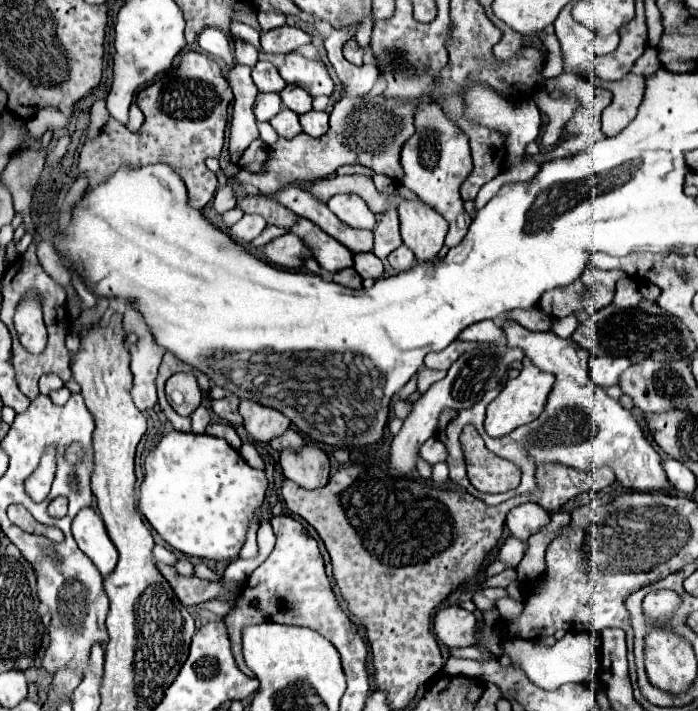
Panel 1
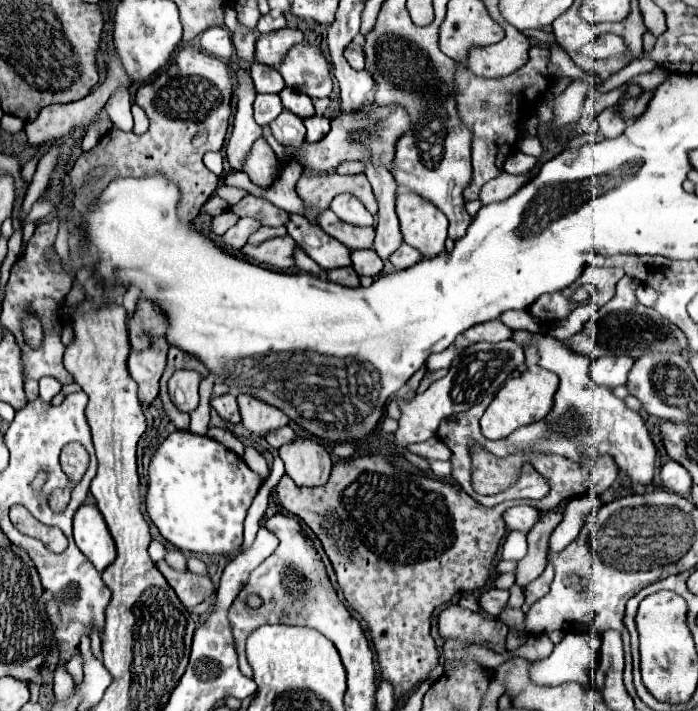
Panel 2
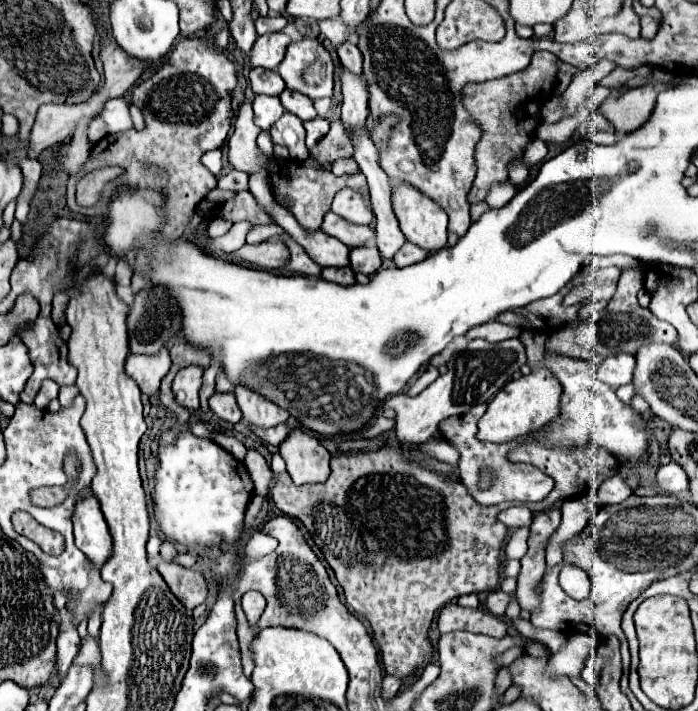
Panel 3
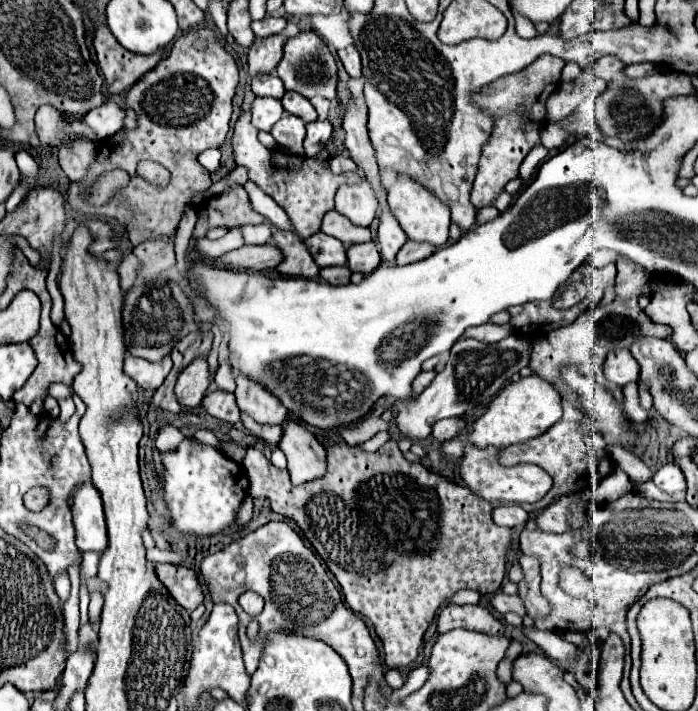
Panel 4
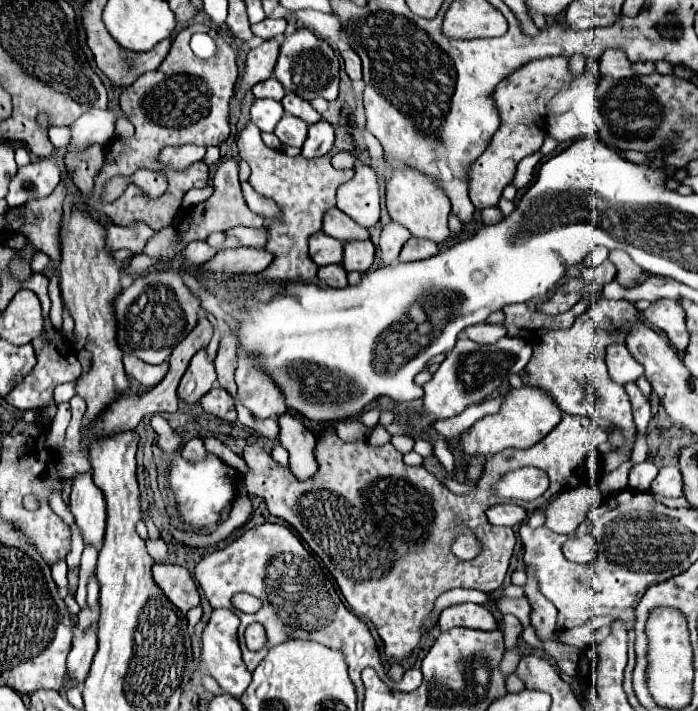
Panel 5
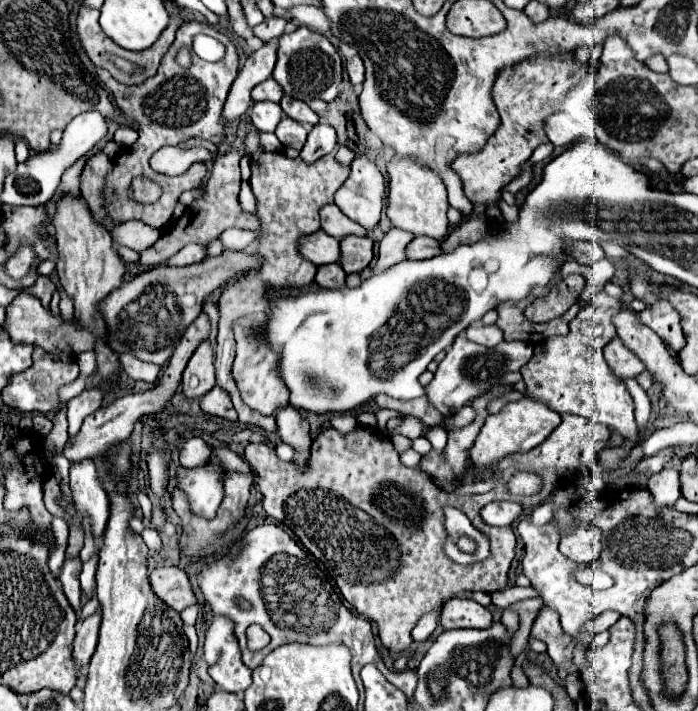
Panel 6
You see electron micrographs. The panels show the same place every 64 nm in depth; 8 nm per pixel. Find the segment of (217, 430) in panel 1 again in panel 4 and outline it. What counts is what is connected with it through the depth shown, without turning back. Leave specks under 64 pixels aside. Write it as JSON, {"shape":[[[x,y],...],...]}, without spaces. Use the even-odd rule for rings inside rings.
{"shape":[[[230,441],[230,442],[221,442],[221,446],[226,452],[226,454],[233,459],[235,462],[241,463],[244,455],[245,455],[245,449],[240,446],[238,446],[236,443]]]}

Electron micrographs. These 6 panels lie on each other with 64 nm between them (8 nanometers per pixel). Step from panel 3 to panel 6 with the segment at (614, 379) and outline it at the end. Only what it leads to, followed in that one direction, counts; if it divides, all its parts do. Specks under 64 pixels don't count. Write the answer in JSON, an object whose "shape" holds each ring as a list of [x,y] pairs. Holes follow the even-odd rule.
{"shape":[[[618,336],[604,348],[604,356],[608,366],[620,380],[634,378],[644,370],[644,362],[636,354],[632,354],[632,350],[628,350]]]}

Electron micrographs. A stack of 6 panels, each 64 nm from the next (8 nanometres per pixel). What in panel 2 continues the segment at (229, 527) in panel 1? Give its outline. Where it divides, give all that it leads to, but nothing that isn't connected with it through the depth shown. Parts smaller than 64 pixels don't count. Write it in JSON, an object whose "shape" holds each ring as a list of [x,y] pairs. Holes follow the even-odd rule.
{"shape":[[[176,430],[158,446],[148,476],[146,512],[170,544],[204,554],[228,554],[242,546],[242,522],[262,484],[232,450],[208,436]]]}

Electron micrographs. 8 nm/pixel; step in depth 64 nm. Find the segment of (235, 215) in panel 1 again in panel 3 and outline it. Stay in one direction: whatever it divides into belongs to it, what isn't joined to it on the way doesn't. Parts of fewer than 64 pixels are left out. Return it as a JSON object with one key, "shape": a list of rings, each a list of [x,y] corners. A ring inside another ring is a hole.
{"shape":[[[214,218],[214,220],[210,220],[210,224],[208,224],[208,236],[210,238],[216,238],[216,236],[222,236],[222,234],[226,234],[228,230],[230,230],[230,222],[224,222],[224,220],[220,220],[220,218]]]}

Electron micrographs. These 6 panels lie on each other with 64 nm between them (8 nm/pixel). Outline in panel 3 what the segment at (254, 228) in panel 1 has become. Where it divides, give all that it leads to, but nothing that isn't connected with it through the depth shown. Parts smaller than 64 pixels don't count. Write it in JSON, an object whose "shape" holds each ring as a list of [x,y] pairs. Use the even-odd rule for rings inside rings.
{"shape":[[[236,222],[224,236],[210,240],[210,254],[220,256],[220,254],[230,254],[246,244],[246,234],[252,228],[250,222]]]}

